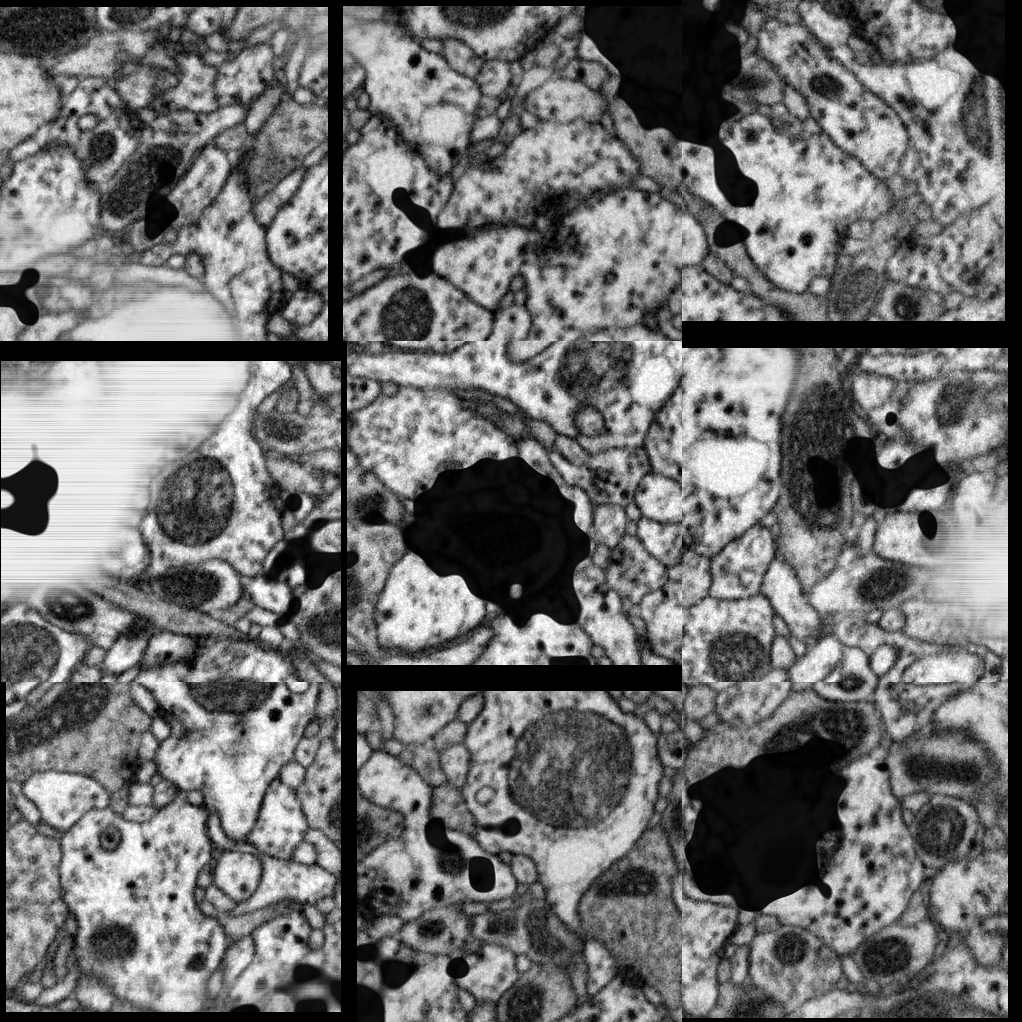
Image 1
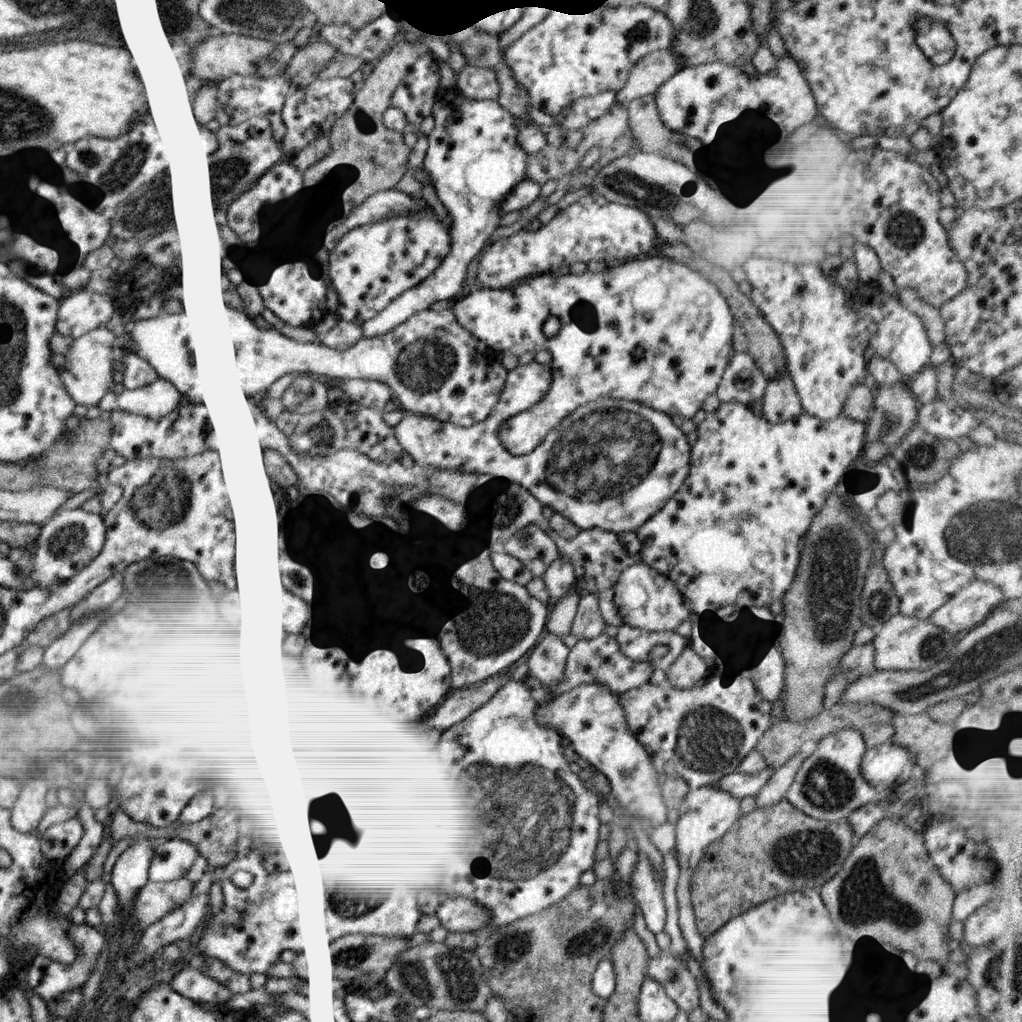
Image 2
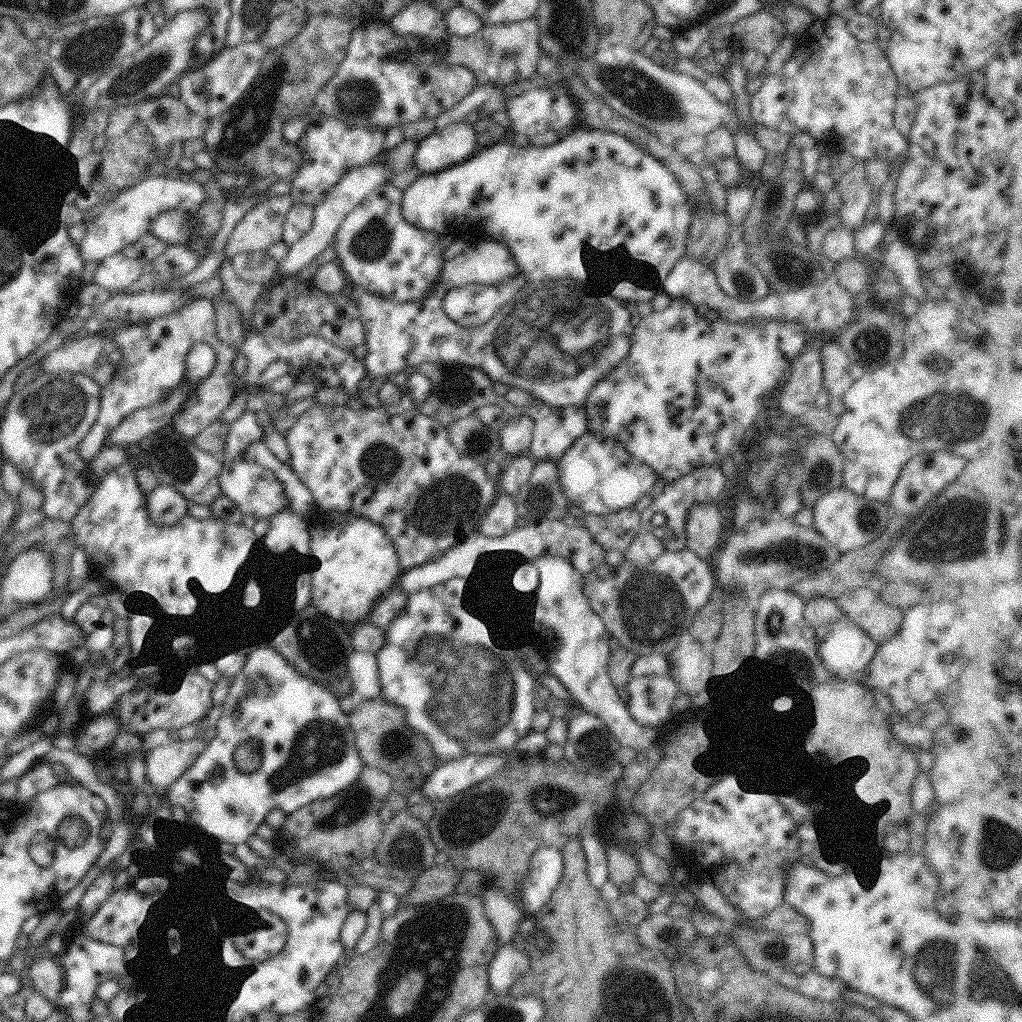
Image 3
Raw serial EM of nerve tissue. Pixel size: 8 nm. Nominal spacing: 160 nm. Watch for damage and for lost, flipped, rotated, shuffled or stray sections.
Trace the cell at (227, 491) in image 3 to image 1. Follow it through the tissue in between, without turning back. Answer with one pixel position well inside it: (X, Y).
(270, 594)

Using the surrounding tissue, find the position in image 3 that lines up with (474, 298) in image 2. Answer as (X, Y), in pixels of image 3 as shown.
(430, 174)

